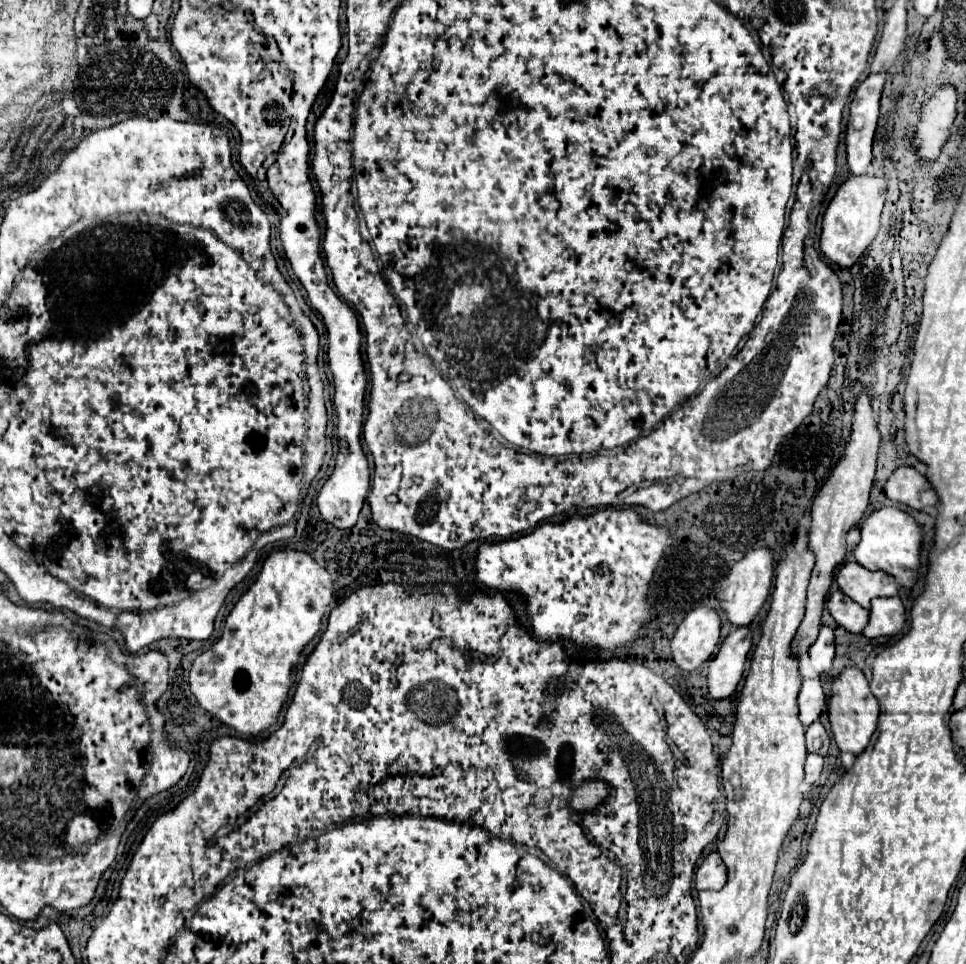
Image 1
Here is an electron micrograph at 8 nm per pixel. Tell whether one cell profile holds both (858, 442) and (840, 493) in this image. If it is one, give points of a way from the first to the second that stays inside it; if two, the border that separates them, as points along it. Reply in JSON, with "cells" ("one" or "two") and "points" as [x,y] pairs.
{"cells":"one","points":[[849,468]]}

